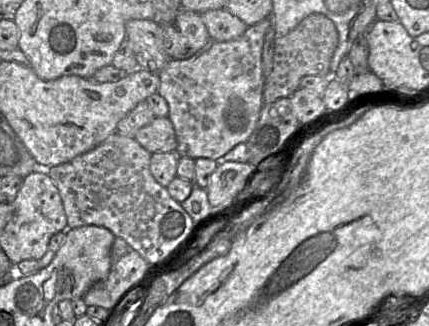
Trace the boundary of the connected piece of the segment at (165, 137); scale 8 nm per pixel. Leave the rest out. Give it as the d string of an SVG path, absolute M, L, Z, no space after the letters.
M155 117L139 129L134 138L151 154L175 152L177 149L175 130L168 117Z

